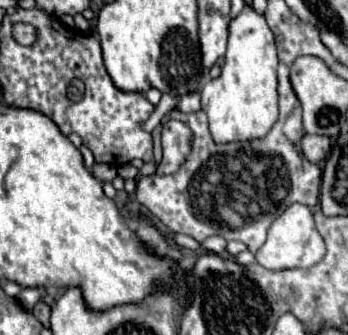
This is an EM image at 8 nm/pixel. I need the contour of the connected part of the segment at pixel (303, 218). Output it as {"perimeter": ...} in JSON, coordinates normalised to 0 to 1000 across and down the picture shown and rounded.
{"perimeter":[[[839,606],[799,654],[770,684],[770,713],[764,725],[736,749],[736,779],[776,803],[776,809],[816,809],[816,803],[856,803],[856,797],[897,797],[931,767],[931,719],[914,701],[902,678],[897,636],[885,630],[879,612]]]}

